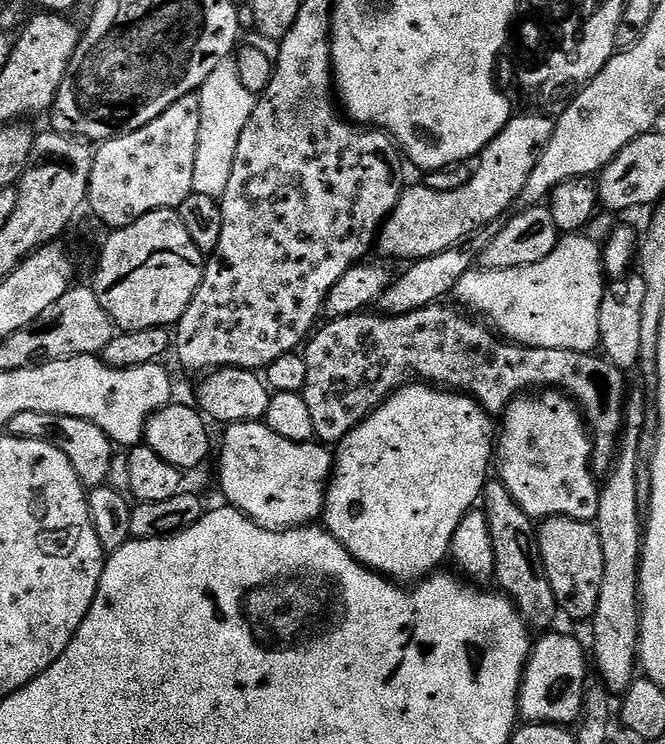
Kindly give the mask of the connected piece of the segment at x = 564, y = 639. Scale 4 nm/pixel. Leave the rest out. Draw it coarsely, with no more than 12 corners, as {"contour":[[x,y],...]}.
{"contour":[[545,631],[520,685],[524,724],[583,717],[590,660]]}

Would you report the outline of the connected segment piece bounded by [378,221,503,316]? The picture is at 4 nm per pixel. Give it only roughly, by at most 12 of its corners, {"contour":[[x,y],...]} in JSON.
{"contour":[[503,223],[417,260],[380,295],[383,315],[401,316],[455,291]]}

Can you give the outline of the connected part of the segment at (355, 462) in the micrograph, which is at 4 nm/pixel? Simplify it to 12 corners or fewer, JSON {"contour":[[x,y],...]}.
{"contour":[[399,388],[335,449],[332,535],[419,582],[494,464],[477,400]]}

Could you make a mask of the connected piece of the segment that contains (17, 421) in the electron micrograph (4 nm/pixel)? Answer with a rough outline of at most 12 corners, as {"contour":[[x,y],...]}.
{"contour":[[18,414],[7,435],[48,440],[85,489],[109,483],[112,439],[94,422]]}

